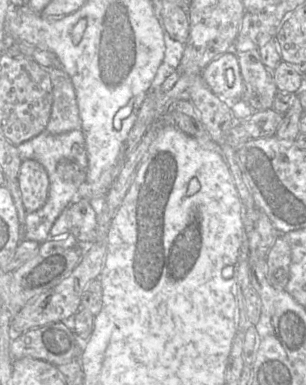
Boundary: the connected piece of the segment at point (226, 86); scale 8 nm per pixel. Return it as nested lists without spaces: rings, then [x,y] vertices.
[[[233,51],[213,59],[202,70],[201,77],[210,90],[226,103],[232,104],[243,98],[243,79]]]

